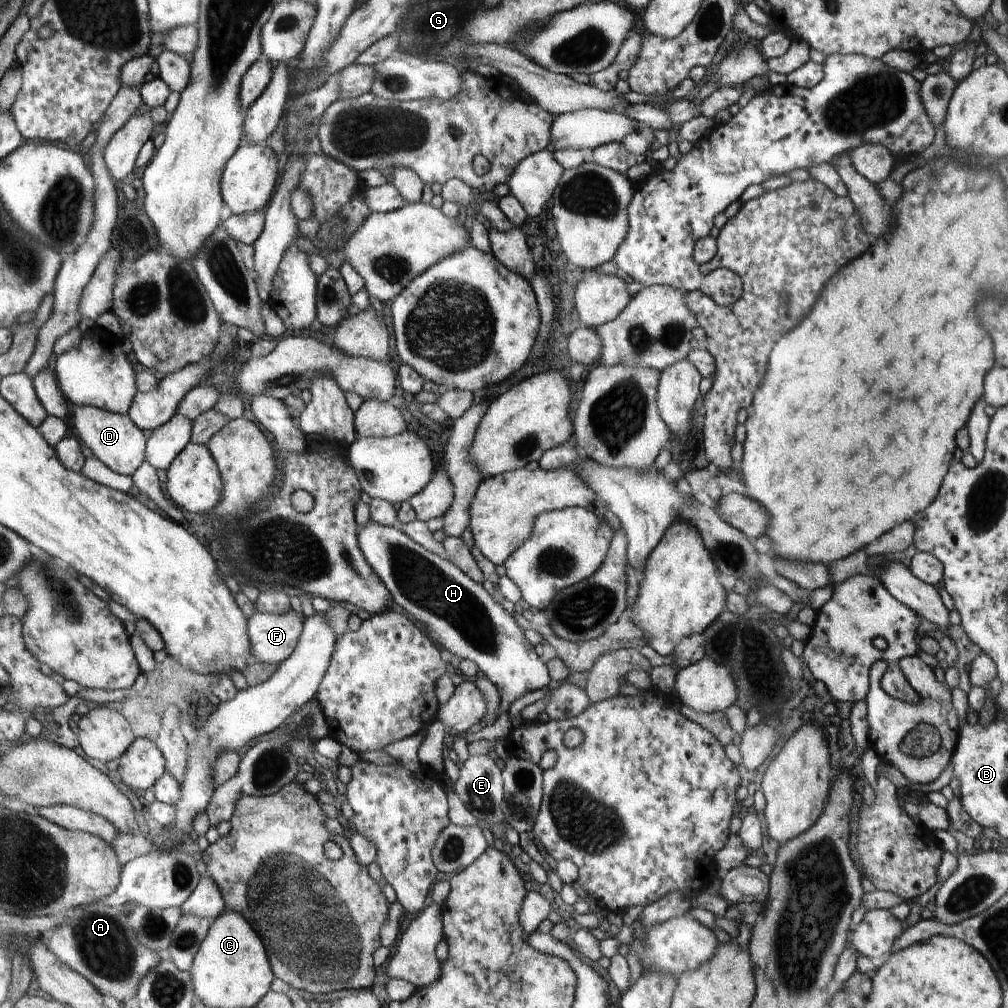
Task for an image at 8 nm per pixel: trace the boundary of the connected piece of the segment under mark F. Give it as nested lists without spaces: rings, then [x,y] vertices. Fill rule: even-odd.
[[[297,611],[282,614],[255,613],[249,620],[253,662],[280,665],[297,648],[304,632],[304,616]]]

